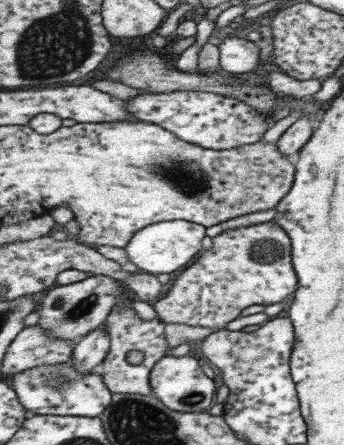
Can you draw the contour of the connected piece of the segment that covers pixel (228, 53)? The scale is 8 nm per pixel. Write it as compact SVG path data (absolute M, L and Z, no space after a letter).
M230 35L219 44L219 49L221 66L226 72L230 74L257 72L257 67L261 63L261 49L256 42Z

